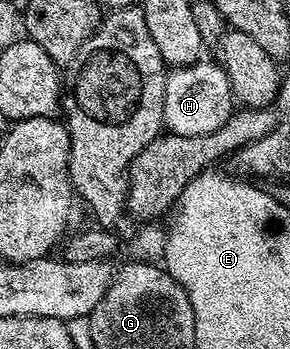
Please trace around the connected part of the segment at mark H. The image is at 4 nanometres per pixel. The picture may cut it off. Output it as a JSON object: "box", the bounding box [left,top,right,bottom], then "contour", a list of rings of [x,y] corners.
{"box":[163,59,233,135],"contour":[[[200,59],[193,65],[172,68],[165,83],[163,128],[177,135],[209,135],[224,125],[233,112],[231,84],[223,66],[214,60]]]}

